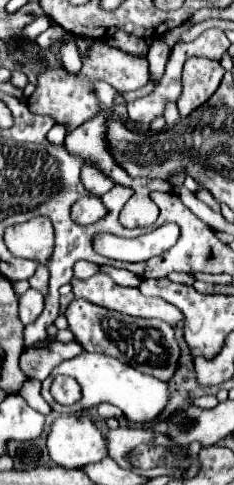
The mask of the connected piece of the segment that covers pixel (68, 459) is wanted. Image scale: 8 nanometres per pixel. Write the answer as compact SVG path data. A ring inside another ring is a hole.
M87 413L55 419L47 435L47 449L57 465L69 469L77 469L107 457L105 437Z

